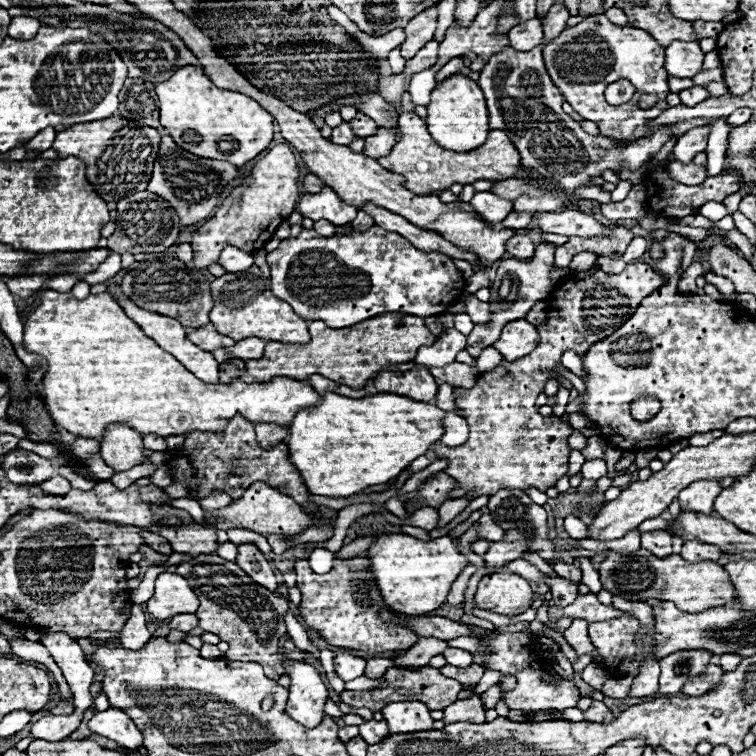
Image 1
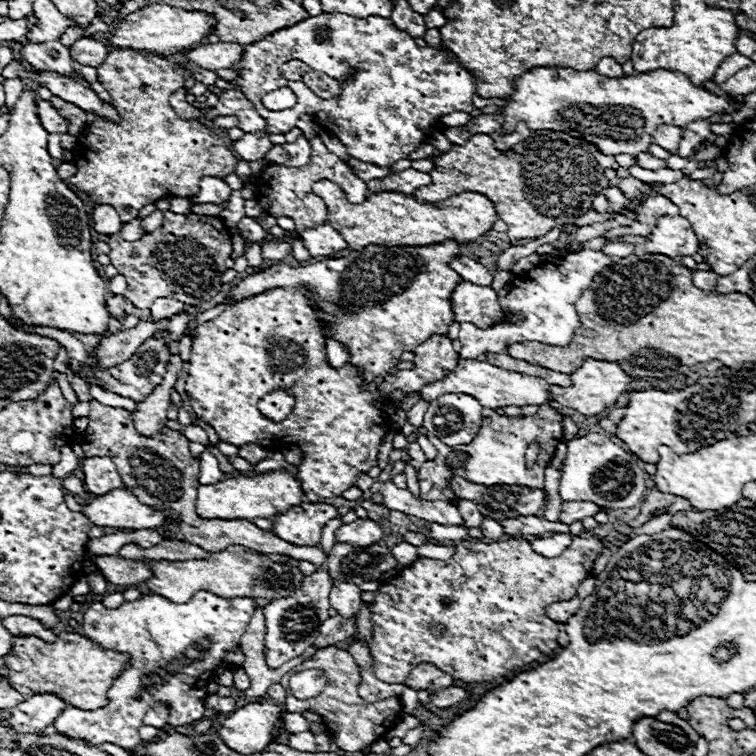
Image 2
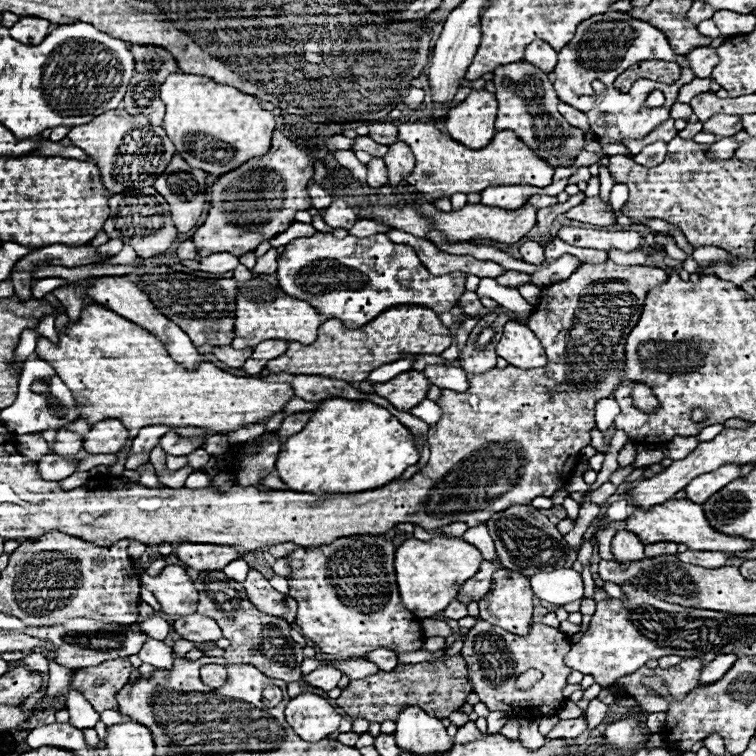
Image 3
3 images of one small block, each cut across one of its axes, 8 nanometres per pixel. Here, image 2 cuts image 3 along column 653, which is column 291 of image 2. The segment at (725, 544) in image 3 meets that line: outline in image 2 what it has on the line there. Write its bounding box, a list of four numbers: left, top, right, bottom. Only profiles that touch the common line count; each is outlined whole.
[274,502,338,546]

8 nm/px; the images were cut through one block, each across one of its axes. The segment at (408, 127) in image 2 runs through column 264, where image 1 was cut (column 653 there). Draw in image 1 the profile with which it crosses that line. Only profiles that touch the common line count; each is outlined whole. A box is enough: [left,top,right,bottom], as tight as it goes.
[544,14,668,144]

